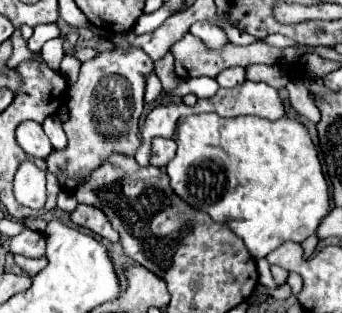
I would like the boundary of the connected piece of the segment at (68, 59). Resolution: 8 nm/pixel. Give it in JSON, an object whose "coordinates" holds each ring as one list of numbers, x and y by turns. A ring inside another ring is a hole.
{"coordinates":[[65,55,60,64,60,73,72,84,79,76,81,62,70,55]]}

